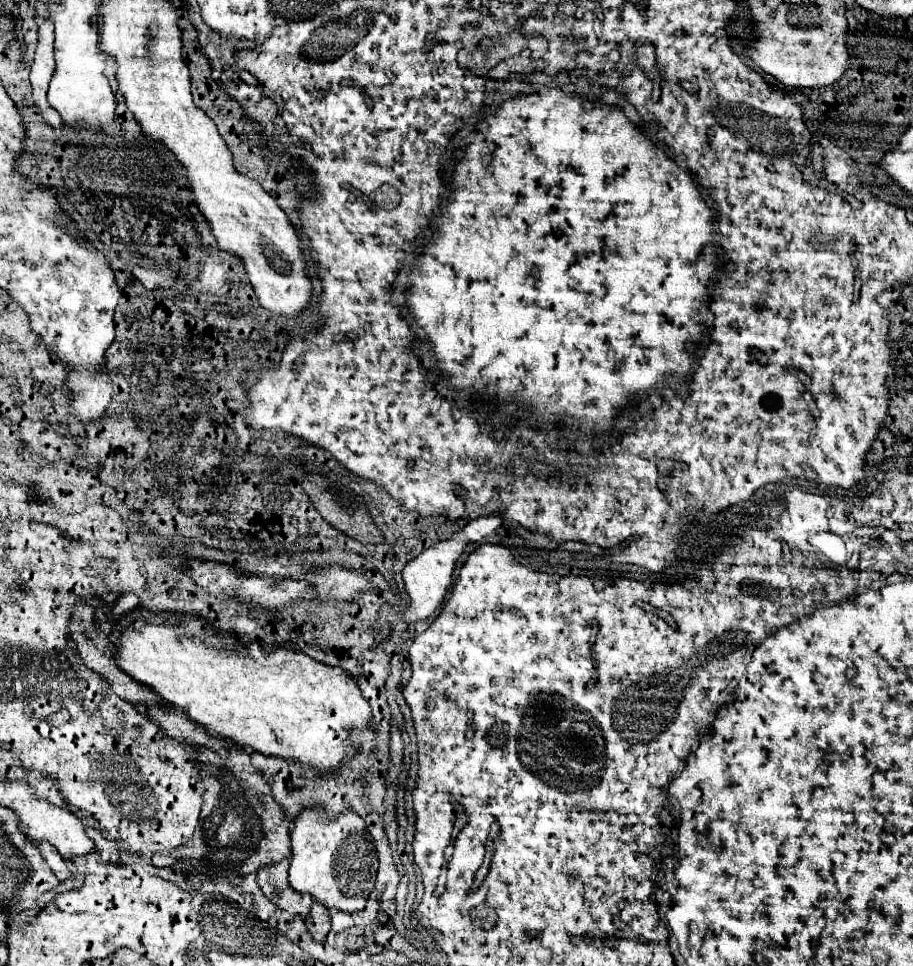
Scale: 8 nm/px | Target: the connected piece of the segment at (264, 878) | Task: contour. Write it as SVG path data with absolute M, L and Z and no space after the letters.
M283 859L281 863L269 865L269 867L261 867L259 873L257 873L257 883L259 883L261 891L265 893L265 897L271 903L281 907L289 915L305 917L309 913L309 909L311 909L313 897L307 895L307 893L297 893L289 885L287 867L289 867L287 859Z

